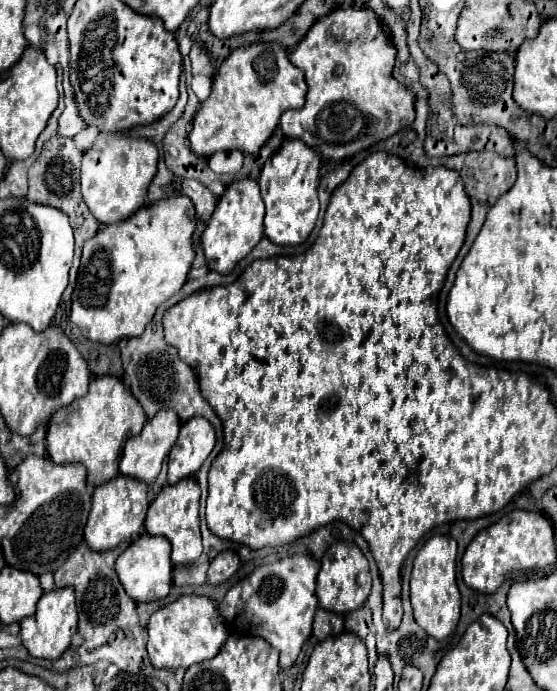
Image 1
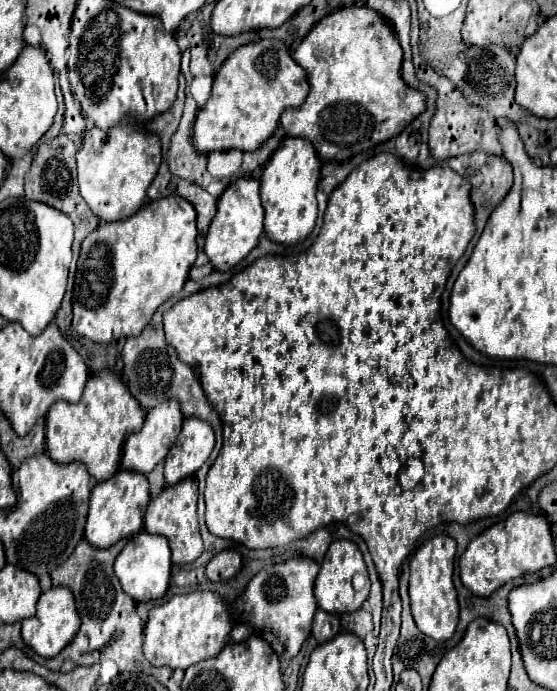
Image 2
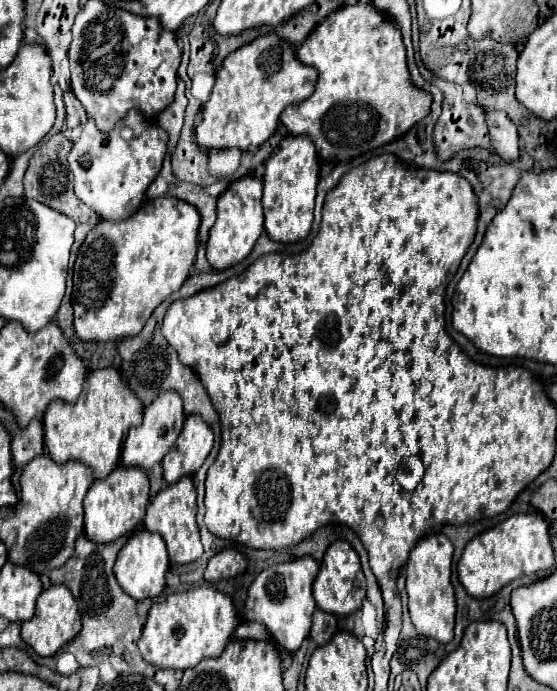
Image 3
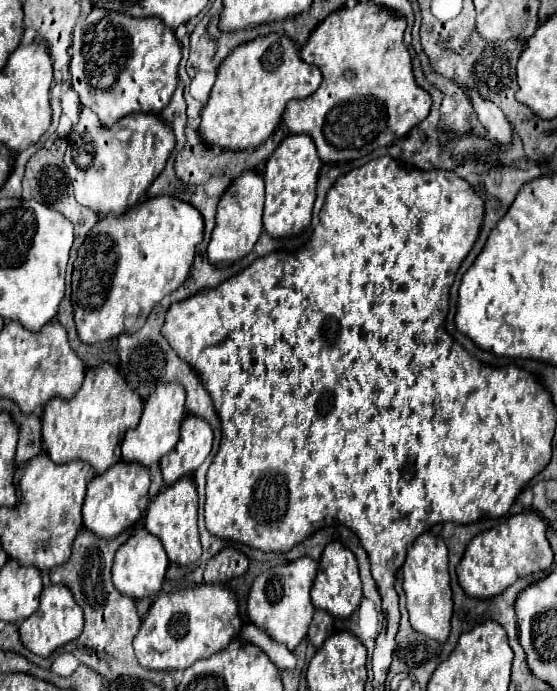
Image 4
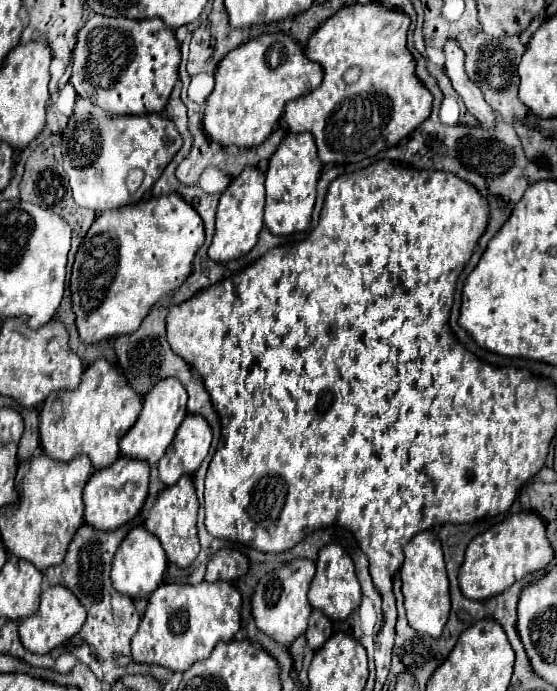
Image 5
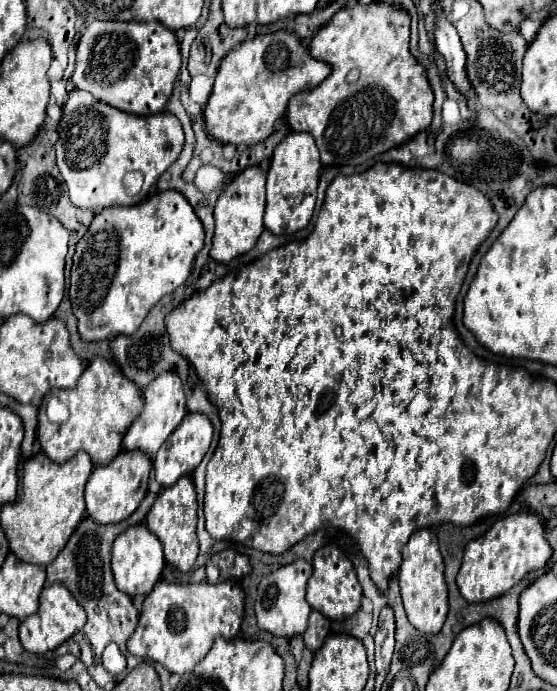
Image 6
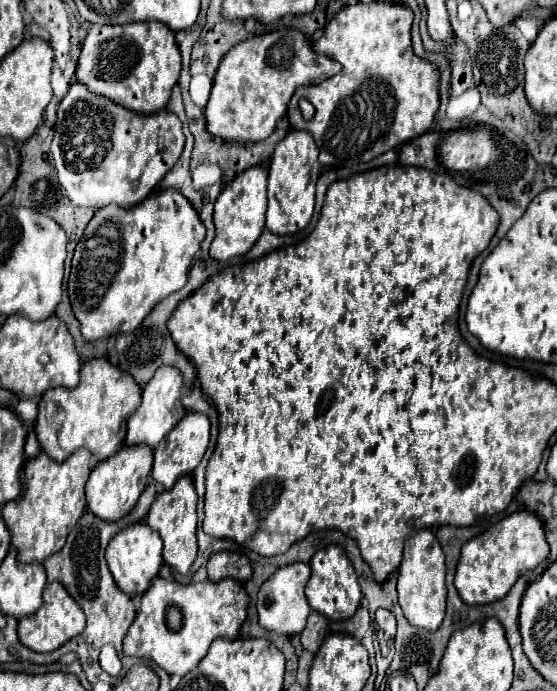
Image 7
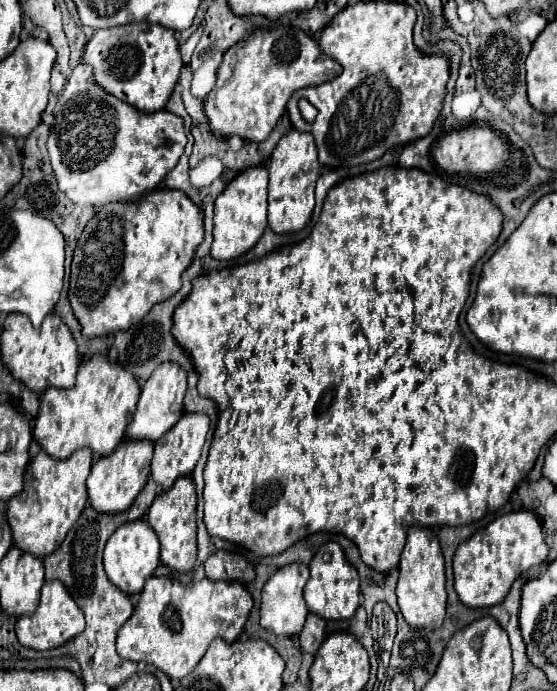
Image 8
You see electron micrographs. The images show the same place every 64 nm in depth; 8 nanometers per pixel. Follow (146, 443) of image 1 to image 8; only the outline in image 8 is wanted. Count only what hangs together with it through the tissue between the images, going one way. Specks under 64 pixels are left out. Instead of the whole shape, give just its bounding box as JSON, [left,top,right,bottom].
[126,362,186,442]

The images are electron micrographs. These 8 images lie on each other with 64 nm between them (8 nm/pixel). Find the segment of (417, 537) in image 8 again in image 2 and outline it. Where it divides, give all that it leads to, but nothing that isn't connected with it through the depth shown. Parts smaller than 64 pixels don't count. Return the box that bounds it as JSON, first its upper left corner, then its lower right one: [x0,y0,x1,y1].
[410,534,458,640]

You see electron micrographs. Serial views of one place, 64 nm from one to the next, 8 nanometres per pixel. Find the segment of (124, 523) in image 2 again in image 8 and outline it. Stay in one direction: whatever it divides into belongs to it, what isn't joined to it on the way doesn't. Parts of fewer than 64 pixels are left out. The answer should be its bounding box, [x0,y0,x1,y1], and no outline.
[86,440,154,514]

